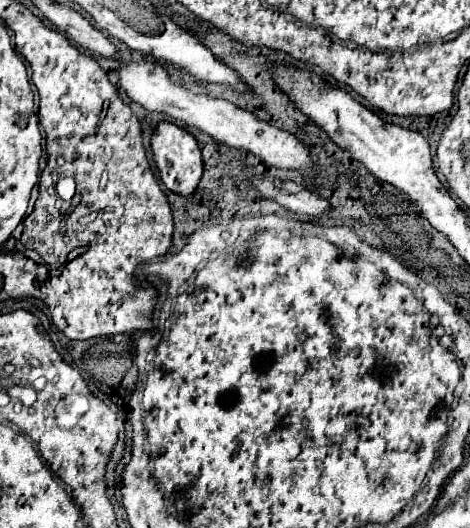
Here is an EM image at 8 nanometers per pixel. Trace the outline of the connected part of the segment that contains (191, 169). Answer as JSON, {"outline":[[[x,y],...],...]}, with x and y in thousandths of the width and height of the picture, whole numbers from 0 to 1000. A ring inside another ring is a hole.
{"outline":[[[343,233],[330,244],[326,259],[321,259],[321,282],[326,282],[326,297],[330,297],[330,309],[334,309],[334,320],[343,328],[347,350],[360,362],[368,362],[377,369],[389,369],[389,373],[415,366],[415,358],[419,358],[423,343],[428,343],[428,328],[432,328],[428,282],[423,282],[415,259],[402,248],[377,241],[368,233]]]}

